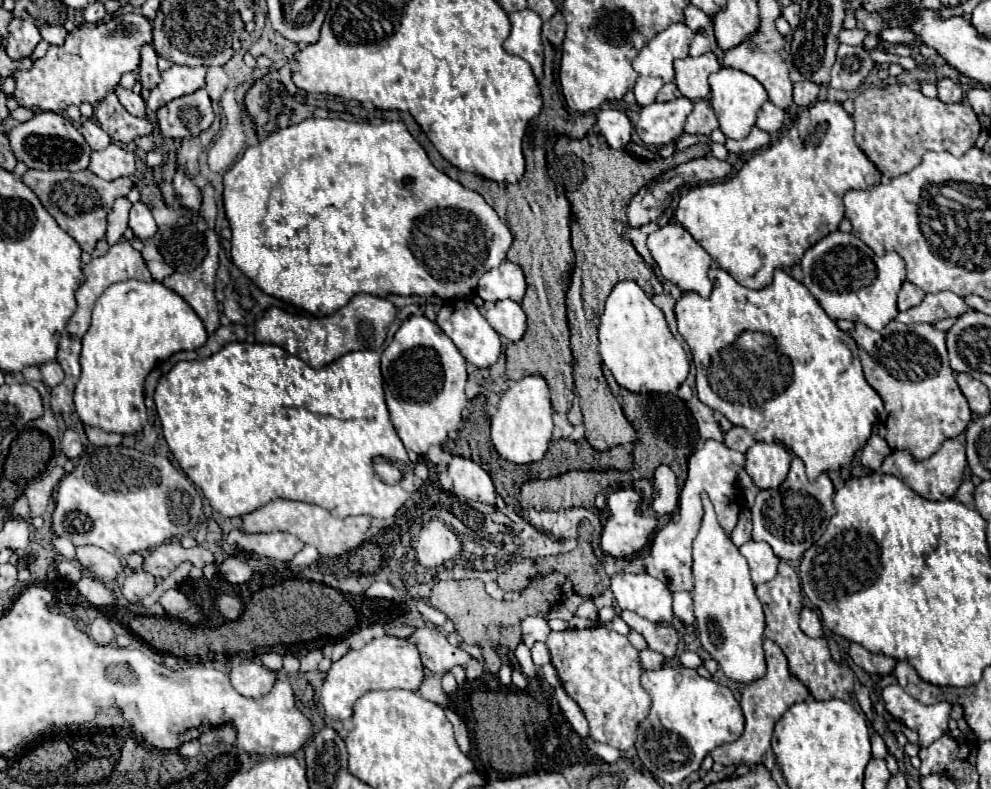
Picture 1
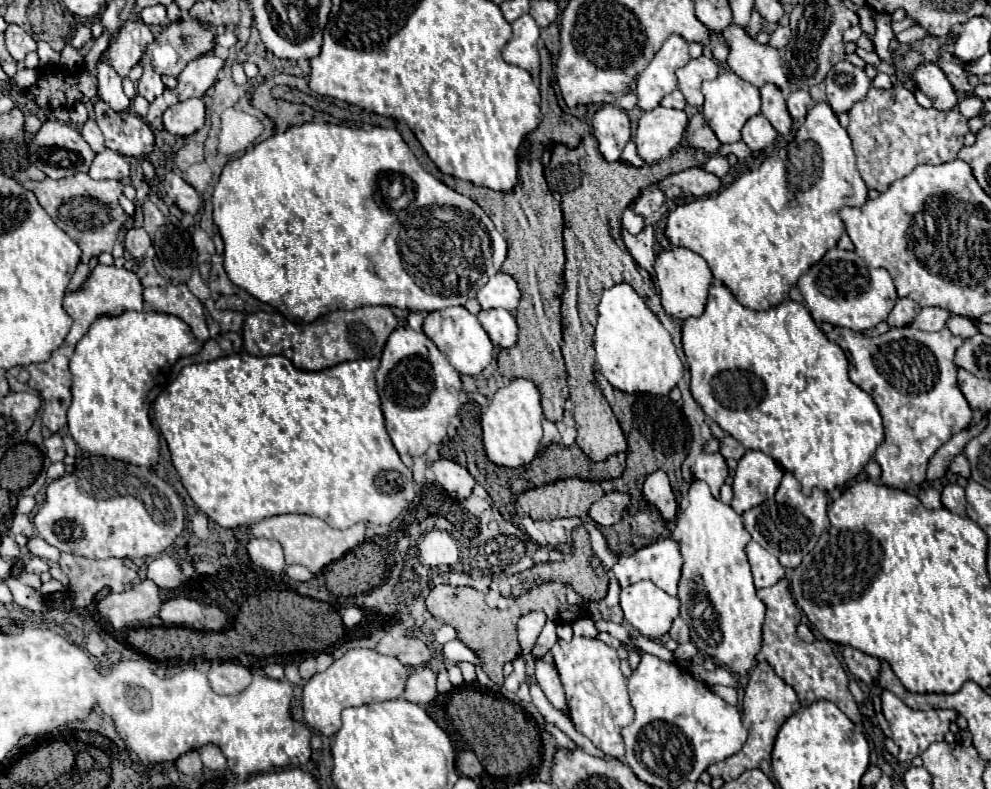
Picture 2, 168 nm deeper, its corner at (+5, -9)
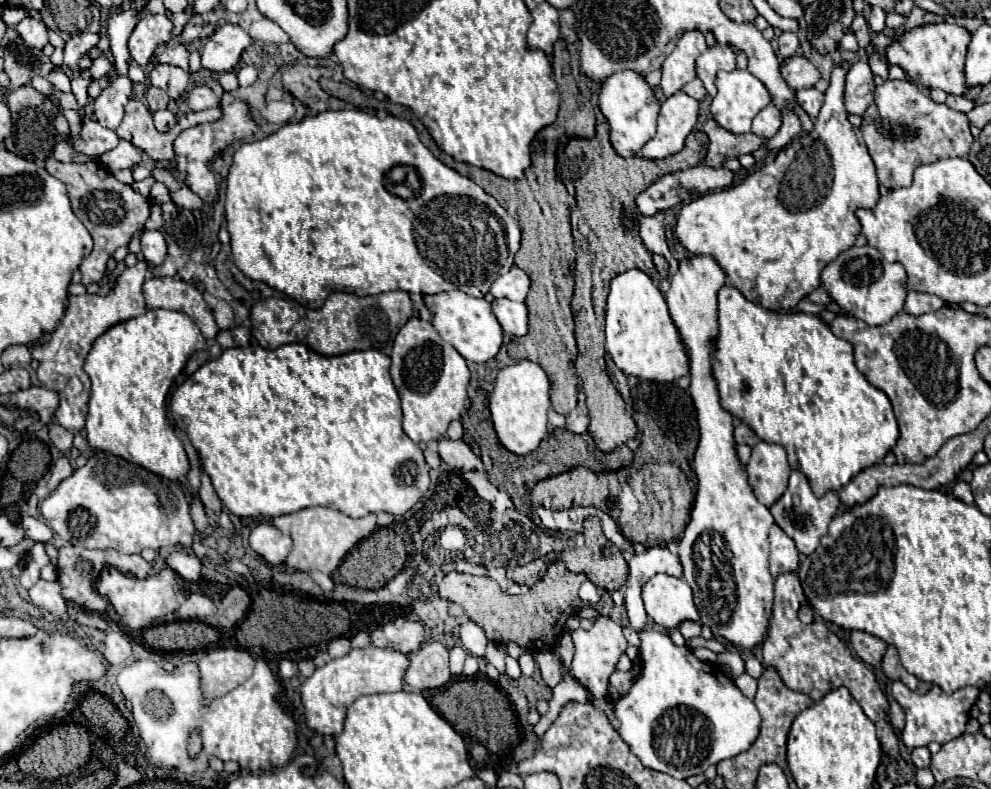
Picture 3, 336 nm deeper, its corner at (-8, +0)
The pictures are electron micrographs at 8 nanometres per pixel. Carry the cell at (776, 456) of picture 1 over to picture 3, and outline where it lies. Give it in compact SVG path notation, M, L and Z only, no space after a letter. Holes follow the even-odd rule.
M759 441L753 447L751 461L747 463L747 473L759 501L771 507L787 489L787 479L791 473L785 449L775 443Z

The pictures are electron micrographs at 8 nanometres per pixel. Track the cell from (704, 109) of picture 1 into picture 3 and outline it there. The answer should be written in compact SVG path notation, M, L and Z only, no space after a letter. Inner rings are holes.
M709 119L703 125L703 131L709 137L709 149L705 157L705 165L709 167L721 167L725 159L739 157L743 153L753 153L767 143L765 137L757 137L755 133L733 135L727 129L723 129L719 123L715 123L713 119Z

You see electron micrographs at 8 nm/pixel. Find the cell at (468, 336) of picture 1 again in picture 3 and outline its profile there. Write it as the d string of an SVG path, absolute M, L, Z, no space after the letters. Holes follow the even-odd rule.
M443 291L437 295L425 295L425 305L431 313L433 327L463 355L463 359L485 363L497 355L503 341L503 331L485 299L475 299L461 291Z

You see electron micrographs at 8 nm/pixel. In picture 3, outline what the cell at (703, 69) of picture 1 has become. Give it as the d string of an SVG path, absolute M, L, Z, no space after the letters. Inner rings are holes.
M713 45L709 51L697 57L697 77L703 81L707 93L711 97L717 95L715 89L715 75L717 71L733 71L735 69L735 51L729 45Z

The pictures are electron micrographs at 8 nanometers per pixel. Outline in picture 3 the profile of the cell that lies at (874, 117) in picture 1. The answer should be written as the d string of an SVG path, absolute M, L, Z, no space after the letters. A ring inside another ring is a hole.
M885 81L875 89L875 101L869 105L859 127L869 155L877 167L879 183L887 189L909 187L915 167L949 157L965 157L973 135L963 113L935 103L913 81Z

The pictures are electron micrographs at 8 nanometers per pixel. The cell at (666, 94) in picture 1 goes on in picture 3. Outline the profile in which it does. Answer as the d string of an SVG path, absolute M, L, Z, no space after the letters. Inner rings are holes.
M693 79L693 81L689 81L689 83L683 87L683 91L685 91L689 97L697 99L697 101L701 101L701 99L707 95L707 91L705 91L701 79Z

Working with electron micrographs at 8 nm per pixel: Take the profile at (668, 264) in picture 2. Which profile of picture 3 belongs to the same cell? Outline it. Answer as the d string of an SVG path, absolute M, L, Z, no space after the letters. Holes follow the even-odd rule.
M695 255L683 259L679 263L679 271L671 281L671 289L665 295L671 319L685 343L687 357L689 357L689 395L695 403L697 423L699 423L699 445L693 459L693 471L697 473L697 495L691 511L691 521L685 529L683 539L679 541L679 561L683 565L683 579L691 585L695 595L695 605L701 615L701 623L711 627L717 637L731 641L733 645L751 649L755 647L769 625L771 609L773 609L773 577L769 573L769 529L775 523L771 511L757 501L753 487L749 485L749 475L745 467L739 463L733 439L733 417L719 405L719 391L717 381L713 377L713 341L719 335L717 325L717 291L725 283L725 273L721 271L719 263L713 257ZM713 535L721 535L721 543L713 543Z

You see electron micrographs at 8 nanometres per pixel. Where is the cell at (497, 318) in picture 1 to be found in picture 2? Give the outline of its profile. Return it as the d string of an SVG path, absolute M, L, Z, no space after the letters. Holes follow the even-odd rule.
M494 308L494 310L480 310L478 322L488 332L490 340L500 348L510 348L516 344L516 318L512 312Z

